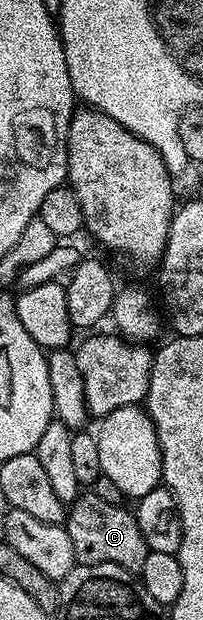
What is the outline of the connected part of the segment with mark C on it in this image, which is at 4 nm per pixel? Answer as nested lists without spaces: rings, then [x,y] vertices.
[[[94,493],[80,494],[74,503],[67,507],[65,526],[69,541],[73,541],[73,553],[76,564],[112,563],[121,565],[125,570],[137,573],[145,565],[147,542],[135,520],[134,510],[126,506],[101,501]]]

